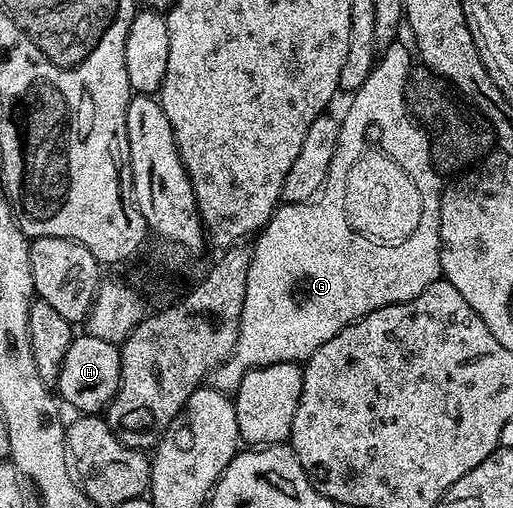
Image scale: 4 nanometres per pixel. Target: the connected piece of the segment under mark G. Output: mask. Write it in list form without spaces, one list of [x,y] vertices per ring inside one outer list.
[[[391,42],[389,46],[383,47],[382,57],[366,76],[366,80],[351,95],[352,103],[348,106],[344,118],[339,119],[340,135],[338,136],[338,148],[334,152],[334,160],[330,160],[330,172],[324,181],[324,187],[319,194],[310,202],[289,202],[277,206],[272,218],[264,226],[259,234],[255,235],[254,245],[252,246],[252,259],[250,268],[246,276],[246,300],[242,304],[242,316],[240,317],[240,331],[236,341],[236,349],[229,356],[227,362],[217,366],[210,375],[210,382],[217,390],[225,392],[235,392],[242,376],[246,376],[248,370],[253,370],[256,366],[269,366],[279,362],[295,362],[303,364],[308,361],[309,356],[318,352],[326,340],[338,336],[342,328],[346,328],[351,322],[357,322],[370,312],[374,312],[383,306],[398,304],[399,302],[409,302],[414,300],[421,292],[441,277],[440,269],[440,216],[434,216],[434,202],[426,204],[422,190],[418,188],[418,182],[412,178],[412,174],[396,160],[396,156],[386,148],[384,144],[384,134],[382,126],[378,124],[380,118],[400,118],[402,110],[400,106],[408,106],[408,101],[404,99],[404,92],[408,88],[408,75],[414,69],[413,51],[402,48],[400,42]]]

